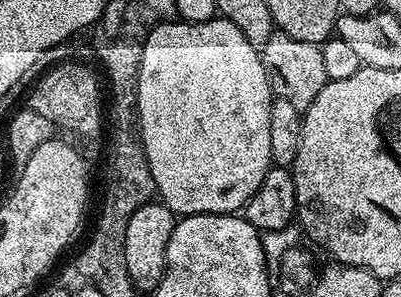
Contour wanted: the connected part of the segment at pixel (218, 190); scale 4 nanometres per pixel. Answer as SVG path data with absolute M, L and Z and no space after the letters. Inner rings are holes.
M216 16L204 22L172 20L151 27L139 65L137 133L163 205L177 216L242 211L273 165L269 144L272 101L260 51L241 36L237 24Z

